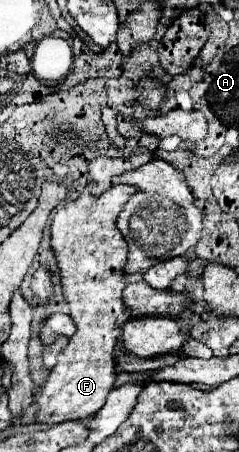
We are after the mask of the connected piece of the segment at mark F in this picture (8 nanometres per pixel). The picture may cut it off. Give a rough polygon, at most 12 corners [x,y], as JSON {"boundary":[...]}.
{"boundary":[[135,189],[83,191],[51,249],[77,331],[33,403],[37,423],[87,419],[115,385]]}

